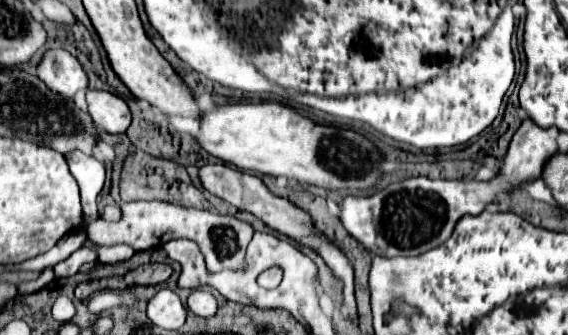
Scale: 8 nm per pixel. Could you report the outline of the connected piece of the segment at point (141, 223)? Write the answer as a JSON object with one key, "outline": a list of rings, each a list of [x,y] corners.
{"outline":[[[135,201],[135,203],[123,203],[121,205],[121,219],[119,221],[105,221],[95,219],[85,231],[91,243],[107,247],[115,243],[131,245],[135,251],[145,251],[151,247],[159,247],[161,243],[167,243],[171,239],[191,239],[199,245],[207,269],[209,271],[223,271],[223,269],[235,269],[235,255],[245,255],[247,243],[253,237],[253,227],[249,223],[243,223],[235,217],[209,213],[205,209],[187,209],[181,205],[171,205],[163,201]]]}

